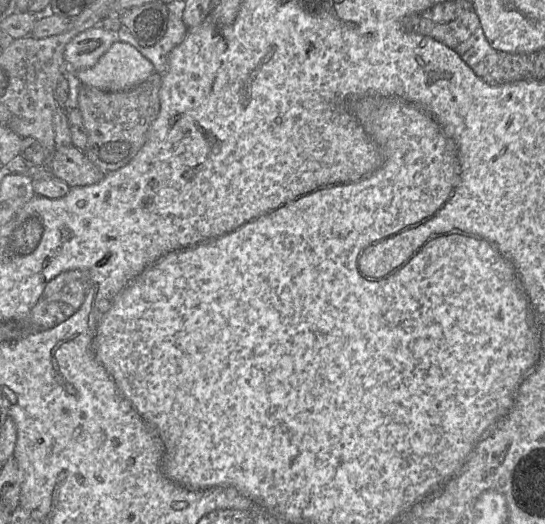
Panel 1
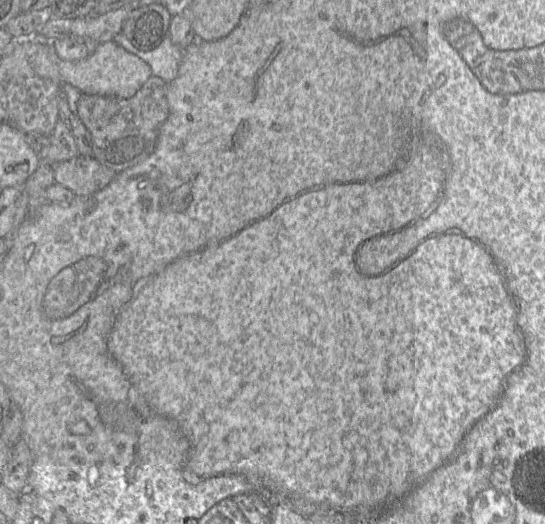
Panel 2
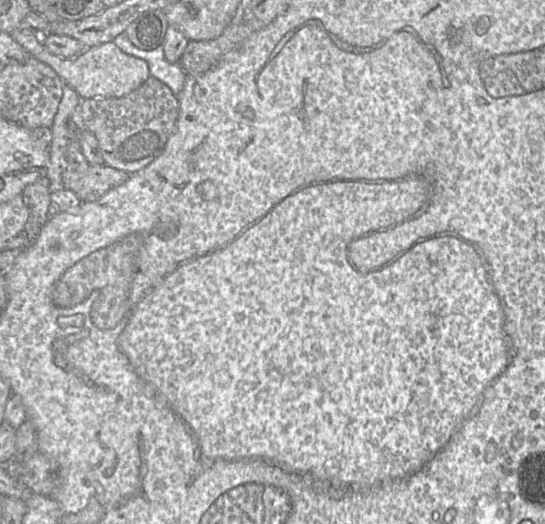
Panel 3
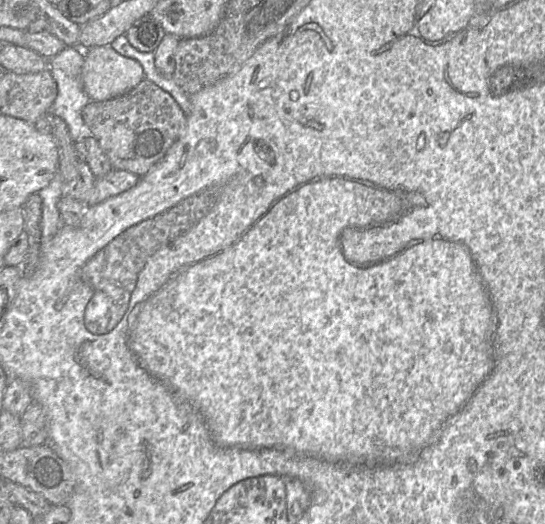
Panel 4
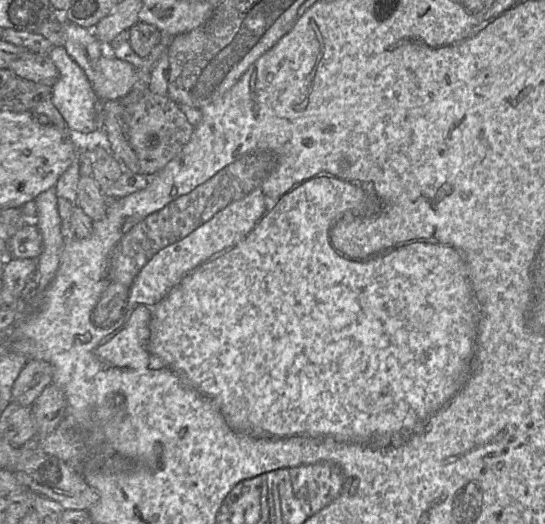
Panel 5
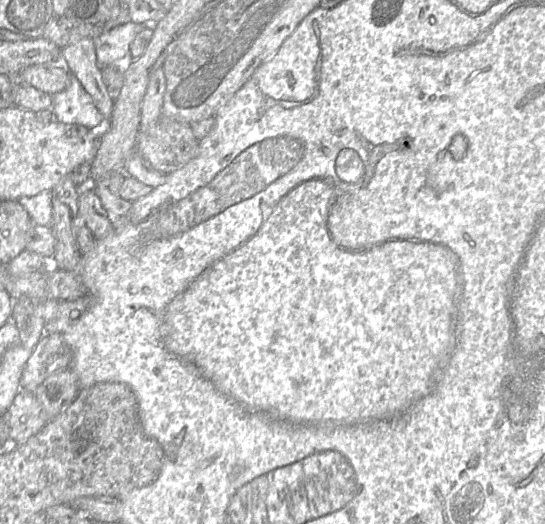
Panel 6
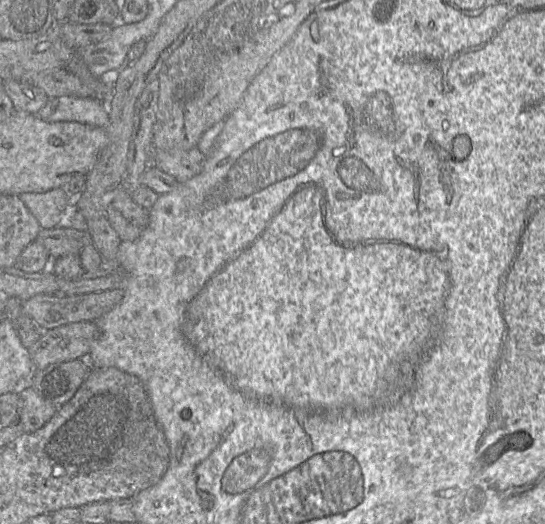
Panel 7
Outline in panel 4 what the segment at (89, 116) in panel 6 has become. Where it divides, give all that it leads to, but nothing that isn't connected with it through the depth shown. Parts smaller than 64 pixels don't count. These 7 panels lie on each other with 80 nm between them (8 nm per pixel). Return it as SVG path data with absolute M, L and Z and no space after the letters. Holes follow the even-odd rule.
M65 47L48 60L48 69L57 84L57 96L52 103L51 111L64 120L73 141L92 135L82 117L83 108L91 101L84 90L82 82L82 67L85 53L79 53L73 47Z

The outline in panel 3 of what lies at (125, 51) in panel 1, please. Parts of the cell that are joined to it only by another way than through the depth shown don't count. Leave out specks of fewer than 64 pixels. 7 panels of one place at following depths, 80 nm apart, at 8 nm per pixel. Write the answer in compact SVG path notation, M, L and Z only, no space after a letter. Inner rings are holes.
M19 29L11 31L10 35L31 56L50 66L82 99L122 97L137 89L150 77L146 61L124 53L113 41L88 47L73 58L61 58L45 48L40 35Z

